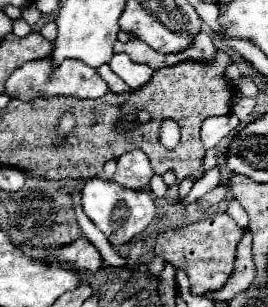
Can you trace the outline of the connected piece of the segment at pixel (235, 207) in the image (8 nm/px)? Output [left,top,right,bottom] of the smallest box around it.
[227,198,247,228]

